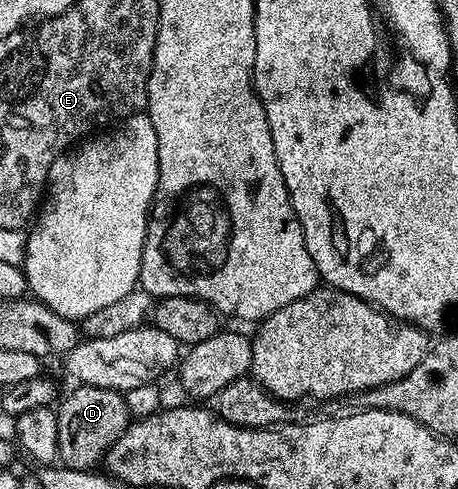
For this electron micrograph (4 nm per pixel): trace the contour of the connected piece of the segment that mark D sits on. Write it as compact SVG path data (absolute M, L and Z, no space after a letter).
M76 385L76 390L57 406L58 461L69 470L94 471L106 459L109 448L127 430L132 421L126 397L118 390Z

